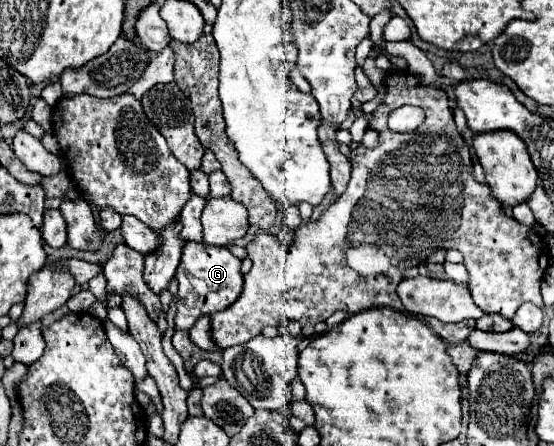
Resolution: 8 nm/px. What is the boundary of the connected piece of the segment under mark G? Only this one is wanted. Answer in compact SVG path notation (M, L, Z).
M186 243L182 249L182 261L176 269L176 279L180 283L178 291L178 313L176 313L176 329L188 331L194 321L202 315L212 315L230 307L242 293L242 273L240 259L234 257L226 247L210 247L206 243Z

